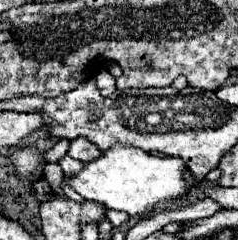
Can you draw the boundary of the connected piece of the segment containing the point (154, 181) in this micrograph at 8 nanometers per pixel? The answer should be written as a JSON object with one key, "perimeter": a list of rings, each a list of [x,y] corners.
{"perimeter":[[[113,145],[97,159],[85,163],[79,173],[67,177],[67,185],[85,201],[97,201],[107,209],[125,211],[129,215],[147,215],[157,203],[179,201],[181,193],[189,191],[183,171],[185,161],[179,161],[179,157],[153,157],[129,145]]]}

